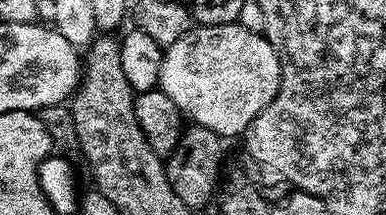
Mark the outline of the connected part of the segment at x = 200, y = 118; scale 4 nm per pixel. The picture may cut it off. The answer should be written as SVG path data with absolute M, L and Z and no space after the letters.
M232 22L222 26L194 25L175 44L166 47L157 86L192 123L228 138L248 130L255 116L278 94L280 83L278 49L260 31Z

